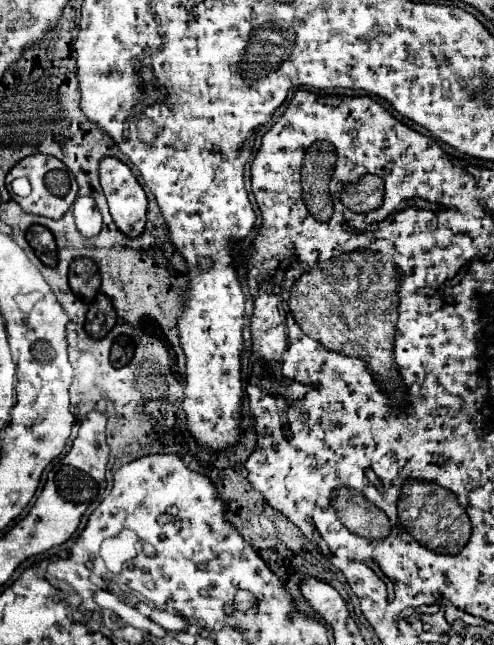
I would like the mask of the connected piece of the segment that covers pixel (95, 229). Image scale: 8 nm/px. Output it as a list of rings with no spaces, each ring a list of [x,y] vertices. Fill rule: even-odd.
[[[78,196],[74,206],[72,206],[74,218],[76,218],[76,228],[80,230],[82,236],[92,238],[98,236],[102,230],[102,216],[98,208],[94,206],[94,200],[88,196]]]

